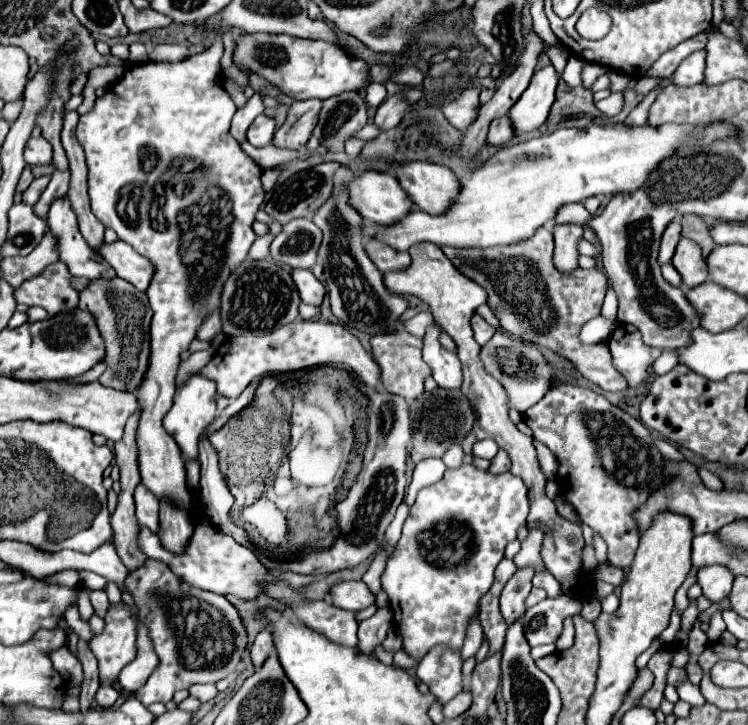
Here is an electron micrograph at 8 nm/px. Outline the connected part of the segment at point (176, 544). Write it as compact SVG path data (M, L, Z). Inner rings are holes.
M160 503L160 531L158 537L162 541L162 547L170 553L184 553L188 539L194 531L192 517L186 511L180 511L178 507L172 507L170 503Z

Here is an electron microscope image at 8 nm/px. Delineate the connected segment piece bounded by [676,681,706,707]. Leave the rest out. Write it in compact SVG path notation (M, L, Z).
M686 681L686 683L678 685L676 689L678 689L680 699L682 699L682 701L688 701L692 707L700 707L700 705L704 705L704 703L706 703L706 701L704 701L704 697L702 697L702 693L700 693L700 689L698 689L696 685L692 685L690 681Z

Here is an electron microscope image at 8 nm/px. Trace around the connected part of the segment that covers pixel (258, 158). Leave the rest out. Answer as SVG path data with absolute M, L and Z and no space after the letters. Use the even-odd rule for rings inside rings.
M248 141L240 143L242 145L242 151L248 153L260 167L268 169L268 167L278 167L278 165L288 165L296 159L306 159L310 157L310 151L304 147L300 151L292 151L292 149L280 149L276 145L266 145L262 149L256 149L252 147Z

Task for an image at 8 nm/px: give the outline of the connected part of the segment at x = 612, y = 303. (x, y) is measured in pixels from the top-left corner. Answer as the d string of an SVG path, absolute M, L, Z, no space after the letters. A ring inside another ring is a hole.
M608 289L604 298L604 305L600 315L606 319L616 319L616 309L618 309L618 301L616 301L616 293L612 289Z

